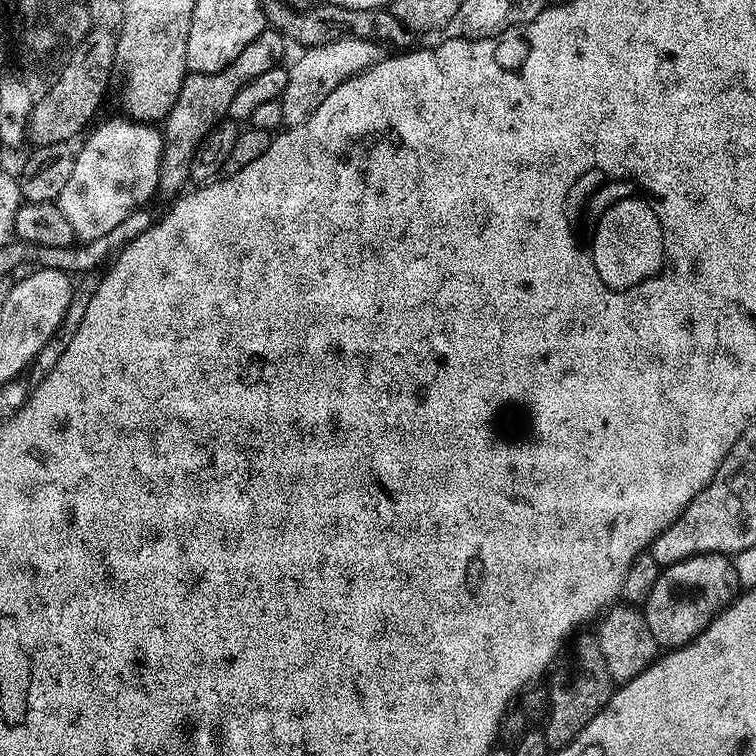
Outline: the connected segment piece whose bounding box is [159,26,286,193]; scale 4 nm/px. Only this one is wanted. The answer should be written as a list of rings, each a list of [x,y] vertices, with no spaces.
[[[265,26],[262,34],[226,66],[226,70],[218,70],[214,74],[198,74],[189,72],[184,78],[184,85],[180,87],[178,98],[168,115],[162,120],[164,133],[164,154],[160,167],[159,191],[179,193],[189,183],[190,173],[193,171],[192,159],[196,156],[196,147],[208,136],[208,131],[216,124],[219,116],[228,116],[230,102],[234,102],[234,94],[246,86],[246,82],[254,82],[258,74],[266,74],[266,70],[283,65],[284,44],[286,37],[269,26]]]

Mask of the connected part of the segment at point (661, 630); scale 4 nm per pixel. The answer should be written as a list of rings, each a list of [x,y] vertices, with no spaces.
[[[719,552],[692,556],[689,560],[667,565],[661,571],[658,582],[654,582],[654,590],[650,590],[650,598],[642,605],[644,617],[650,626],[650,634],[654,634],[657,645],[664,650],[689,644],[698,634],[702,634],[702,630],[706,630],[706,626],[719,612],[723,612],[736,599],[739,588],[740,583],[734,574],[731,559]]]

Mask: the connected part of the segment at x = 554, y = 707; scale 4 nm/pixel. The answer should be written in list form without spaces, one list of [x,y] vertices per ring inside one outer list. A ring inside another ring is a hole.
[[[588,632],[578,636],[567,645],[566,654],[555,661],[546,680],[549,692],[546,711],[548,721],[542,725],[542,731],[545,742],[552,750],[565,748],[588,725],[590,718],[594,718],[604,709],[614,691],[614,681],[610,670],[606,670],[606,658],[602,658],[599,639]]]

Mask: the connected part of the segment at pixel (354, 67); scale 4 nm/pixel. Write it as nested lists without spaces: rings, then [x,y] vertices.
[[[362,38],[335,40],[330,44],[303,49],[299,53],[301,56],[288,68],[286,90],[279,99],[284,124],[288,128],[296,128],[299,124],[305,124],[310,114],[314,114],[314,110],[318,110],[318,106],[322,106],[324,99],[334,90],[338,90],[342,82],[358,75],[359,72],[374,67],[382,58],[380,51],[382,51],[380,44]]]

